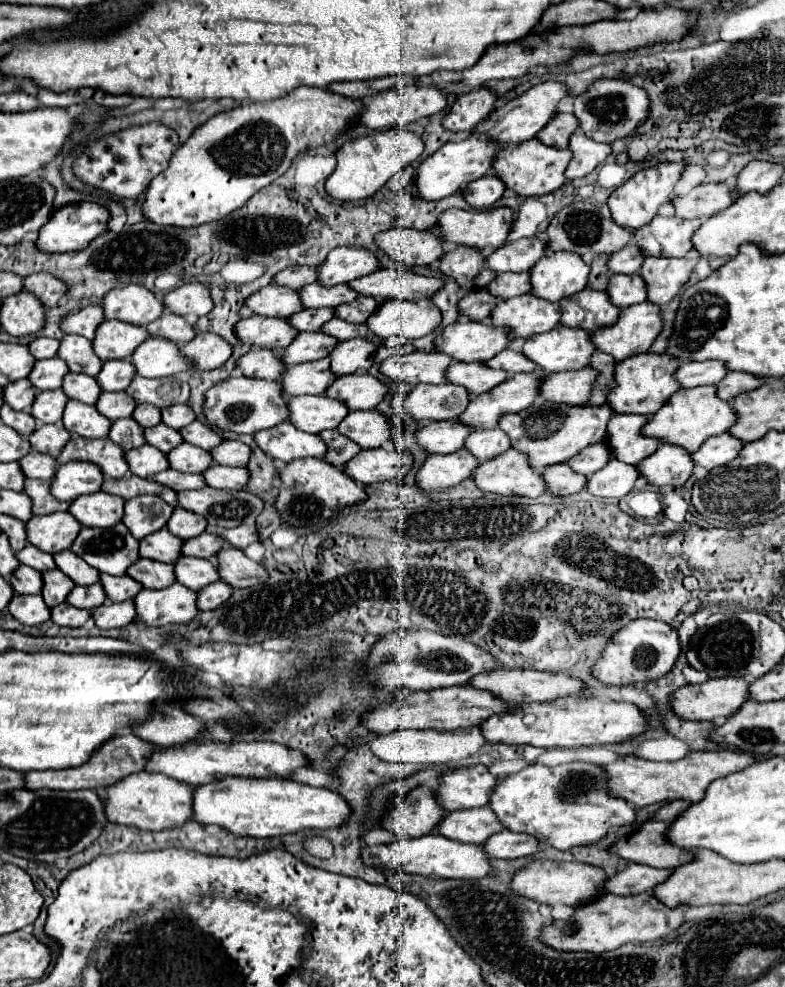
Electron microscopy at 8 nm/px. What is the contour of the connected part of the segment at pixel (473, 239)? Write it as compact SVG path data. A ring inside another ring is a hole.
M451 208L439 216L445 242L459 242L473 248L499 248L507 242L513 226L511 208L491 210L459 210Z

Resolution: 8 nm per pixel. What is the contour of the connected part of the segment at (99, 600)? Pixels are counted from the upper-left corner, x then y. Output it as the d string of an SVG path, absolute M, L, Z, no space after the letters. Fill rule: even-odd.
M99 582L91 586L75 586L67 596L67 602L71 606L88 610L101 606L105 600L107 600L107 594Z

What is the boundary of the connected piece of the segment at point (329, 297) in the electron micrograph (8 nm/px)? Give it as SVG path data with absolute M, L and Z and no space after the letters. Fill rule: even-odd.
M313 282L313 284L307 284L299 290L301 298L303 298L303 306L305 308L323 308L323 306L329 306L329 308L337 308L345 302L351 302L355 300L359 294L347 286L347 284L337 284L337 286L323 286L319 282Z

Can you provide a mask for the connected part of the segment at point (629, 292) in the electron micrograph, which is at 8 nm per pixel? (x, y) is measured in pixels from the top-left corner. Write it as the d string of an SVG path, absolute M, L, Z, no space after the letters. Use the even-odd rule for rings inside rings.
M613 274L609 280L607 294L611 302L615 302L619 308L627 308L631 304L639 304L647 300L647 284L639 274Z

